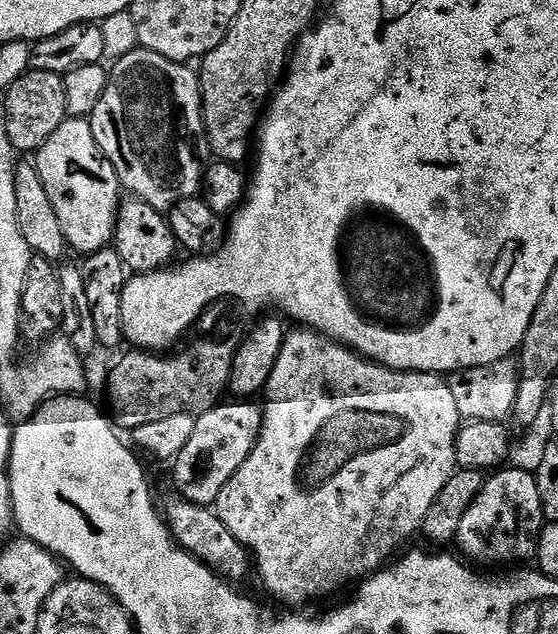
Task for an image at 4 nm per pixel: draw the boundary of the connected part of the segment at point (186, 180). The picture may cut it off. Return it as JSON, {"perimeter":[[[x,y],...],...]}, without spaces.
{"perimeter":[[[138,46],[137,50],[127,53],[127,57],[112,64],[107,89],[88,120],[99,149],[109,158],[122,188],[132,198],[147,201],[147,205],[165,213],[179,201],[192,199],[202,190],[207,170],[207,162],[201,156],[205,115],[201,111],[201,80],[192,66],[159,57],[159,53]]]}

